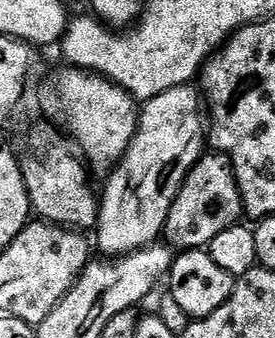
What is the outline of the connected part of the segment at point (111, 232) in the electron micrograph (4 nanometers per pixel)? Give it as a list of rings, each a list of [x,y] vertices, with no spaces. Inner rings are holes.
[[[193,85],[168,88],[160,96],[145,99],[138,116],[138,131],[132,144],[128,144],[126,155],[109,171],[110,179],[100,190],[98,209],[98,246],[106,256],[121,256],[153,246],[163,237],[168,212],[188,176],[188,172],[202,158],[208,146],[208,118],[204,113],[204,98]]]

